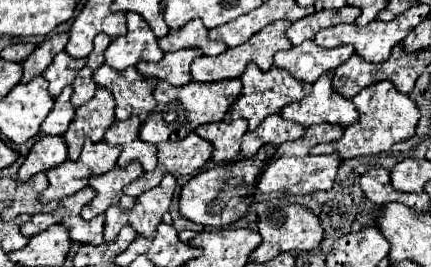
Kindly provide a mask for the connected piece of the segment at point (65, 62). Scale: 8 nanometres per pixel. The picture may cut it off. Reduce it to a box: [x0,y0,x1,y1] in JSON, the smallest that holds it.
[43,52,87,98]

